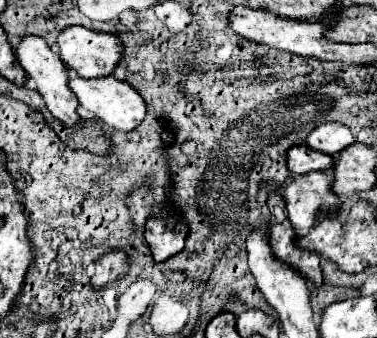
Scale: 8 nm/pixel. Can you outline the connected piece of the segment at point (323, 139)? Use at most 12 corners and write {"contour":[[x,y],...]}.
{"contour":[[324,123],[306,137],[310,149],[338,155],[354,139],[340,123]]}

